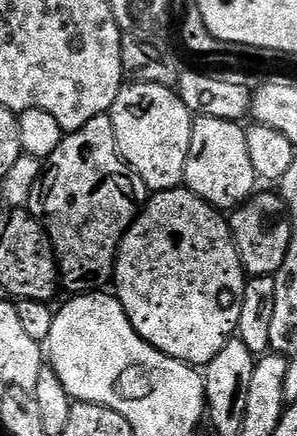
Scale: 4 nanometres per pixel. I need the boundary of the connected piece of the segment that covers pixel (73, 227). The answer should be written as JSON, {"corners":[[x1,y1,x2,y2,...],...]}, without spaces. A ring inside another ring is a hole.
{"corners":[[107,114,91,118,87,126,62,135,61,144,49,156,39,181,31,190,27,211,45,227,51,238,64,291,66,288,69,294,96,292,104,289,108,280,110,283,114,279,117,250,125,232,142,209,146,192,145,183,129,169,119,154,115,126,111,126,111,118]]}

